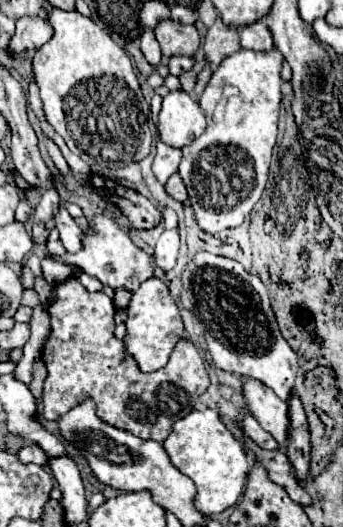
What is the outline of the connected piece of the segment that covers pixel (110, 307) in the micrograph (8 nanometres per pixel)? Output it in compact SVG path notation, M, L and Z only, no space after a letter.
M68 277L56 287L56 303L48 307L52 331L42 349L48 369L42 395L42 415L58 421L68 409L88 397L96 403L96 415L118 429L140 439L164 441L172 425L192 411L194 401L208 389L210 379L198 349L190 341L180 341L166 367L154 373L140 373L126 357L124 343L114 337L114 303L104 293L88 293L76 277Z

